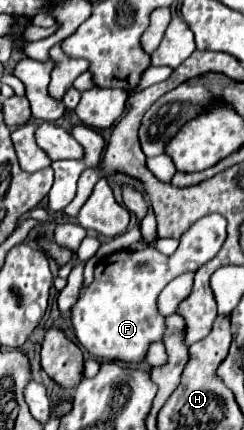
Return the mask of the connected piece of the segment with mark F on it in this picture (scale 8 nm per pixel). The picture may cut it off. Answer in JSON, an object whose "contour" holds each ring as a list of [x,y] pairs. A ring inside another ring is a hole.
{"contour":[[[208,214],[200,218],[196,224],[190,226],[188,232],[180,238],[180,246],[172,256],[160,254],[156,248],[146,248],[146,250],[120,250],[96,264],[94,270],[94,282],[82,292],[78,302],[72,306],[72,328],[78,338],[78,342],[96,358],[102,360],[118,360],[118,362],[142,362],[146,358],[146,352],[152,342],[162,342],[164,332],[166,332],[166,318],[156,310],[156,300],[158,294],[166,288],[170,280],[176,276],[188,272],[188,270],[198,270],[204,262],[212,260],[218,250],[222,248],[222,242],[227,236],[226,219],[220,214]],[[144,262],[140,268],[138,264]]]}

